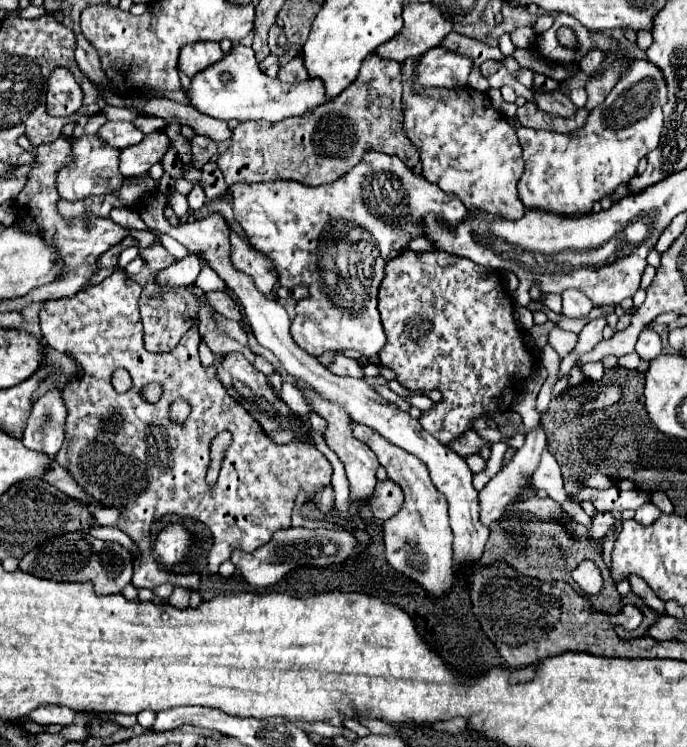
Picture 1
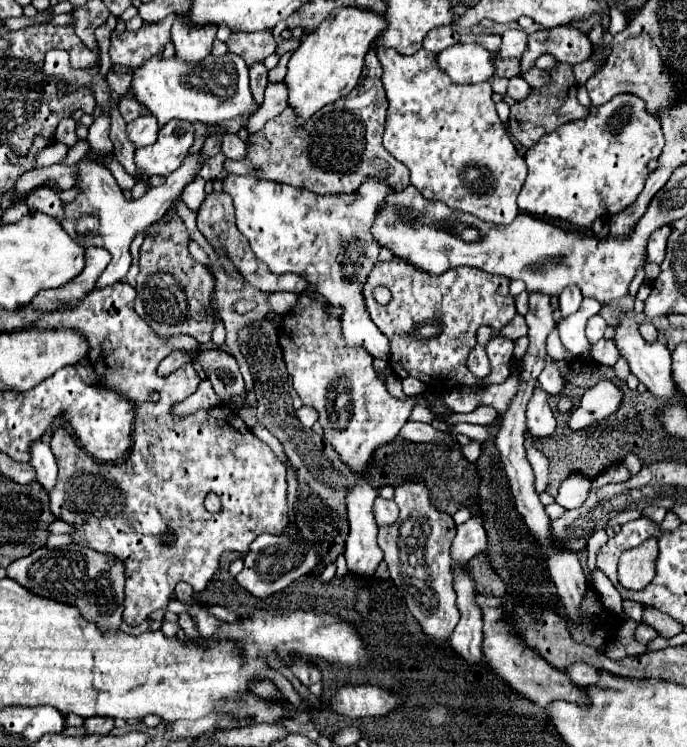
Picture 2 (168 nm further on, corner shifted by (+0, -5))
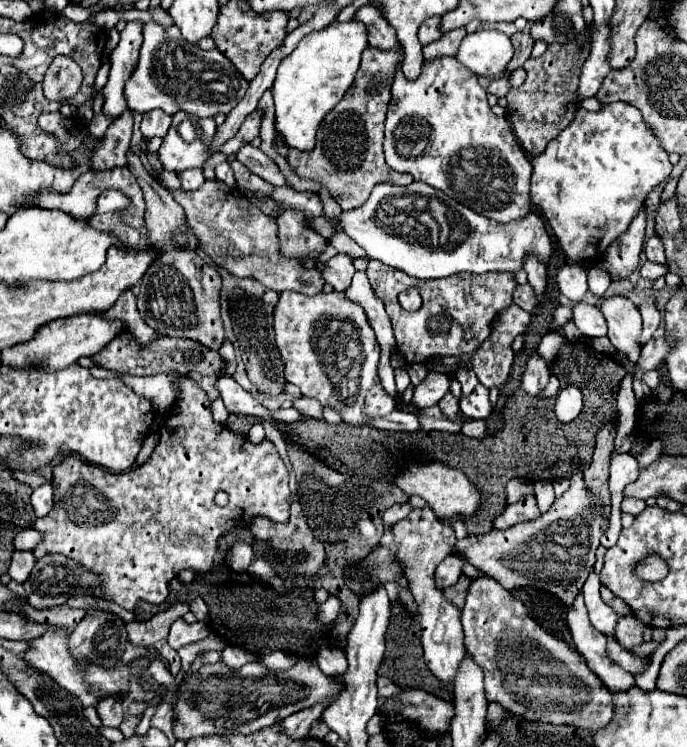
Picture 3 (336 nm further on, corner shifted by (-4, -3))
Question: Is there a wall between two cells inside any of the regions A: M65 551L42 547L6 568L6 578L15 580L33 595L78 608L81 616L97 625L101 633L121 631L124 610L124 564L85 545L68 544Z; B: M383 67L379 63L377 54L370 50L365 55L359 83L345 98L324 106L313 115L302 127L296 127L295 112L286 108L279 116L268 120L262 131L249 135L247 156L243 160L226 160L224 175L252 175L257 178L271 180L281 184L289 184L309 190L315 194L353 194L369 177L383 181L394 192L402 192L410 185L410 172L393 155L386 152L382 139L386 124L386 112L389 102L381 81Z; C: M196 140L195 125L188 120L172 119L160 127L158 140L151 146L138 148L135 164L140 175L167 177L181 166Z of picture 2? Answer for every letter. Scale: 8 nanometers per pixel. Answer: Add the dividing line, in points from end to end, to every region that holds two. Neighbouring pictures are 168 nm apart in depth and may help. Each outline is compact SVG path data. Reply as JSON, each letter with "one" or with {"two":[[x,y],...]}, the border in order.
{"A":"one","B":"one","C":"one"}

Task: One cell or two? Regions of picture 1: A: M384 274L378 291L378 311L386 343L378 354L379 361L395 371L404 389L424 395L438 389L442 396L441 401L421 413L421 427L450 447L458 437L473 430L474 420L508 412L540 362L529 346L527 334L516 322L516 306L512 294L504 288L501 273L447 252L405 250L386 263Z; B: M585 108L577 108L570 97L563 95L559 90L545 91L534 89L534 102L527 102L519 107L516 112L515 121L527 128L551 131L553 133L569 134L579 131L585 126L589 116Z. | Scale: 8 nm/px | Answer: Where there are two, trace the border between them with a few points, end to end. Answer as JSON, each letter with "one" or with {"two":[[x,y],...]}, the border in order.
{"A":"one","B":{"two":[[533,102],[543,110],[563,117],[574,115],[580,108]]}}

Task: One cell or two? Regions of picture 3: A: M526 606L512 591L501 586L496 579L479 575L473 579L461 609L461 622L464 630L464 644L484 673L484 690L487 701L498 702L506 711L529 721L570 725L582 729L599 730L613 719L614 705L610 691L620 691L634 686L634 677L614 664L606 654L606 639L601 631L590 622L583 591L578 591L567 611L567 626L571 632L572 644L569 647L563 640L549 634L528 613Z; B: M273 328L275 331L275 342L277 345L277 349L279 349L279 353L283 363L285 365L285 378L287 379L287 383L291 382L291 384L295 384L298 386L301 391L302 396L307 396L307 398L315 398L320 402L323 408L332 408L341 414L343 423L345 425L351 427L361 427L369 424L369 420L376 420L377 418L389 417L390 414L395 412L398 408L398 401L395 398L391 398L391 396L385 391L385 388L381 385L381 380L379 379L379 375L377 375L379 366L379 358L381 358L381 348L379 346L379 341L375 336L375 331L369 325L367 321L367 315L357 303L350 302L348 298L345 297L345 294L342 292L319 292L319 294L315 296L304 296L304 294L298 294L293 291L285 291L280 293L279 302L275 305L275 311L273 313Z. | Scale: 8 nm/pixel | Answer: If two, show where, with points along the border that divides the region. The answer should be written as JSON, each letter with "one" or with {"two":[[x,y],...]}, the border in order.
{"A":{"two":[[574,647],[585,664],[610,690]]},"B":"one"}

